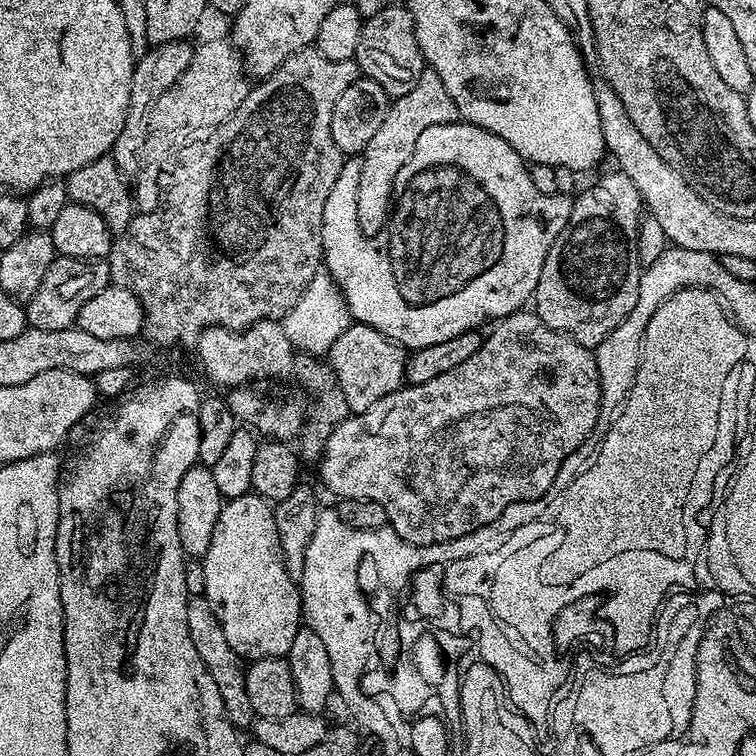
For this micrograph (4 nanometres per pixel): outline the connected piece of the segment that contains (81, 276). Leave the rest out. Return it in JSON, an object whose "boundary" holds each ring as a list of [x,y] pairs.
{"boundary":[[[57,256],[54,262],[46,270],[38,290],[26,301],[26,324],[27,327],[38,330],[66,330],[76,323],[78,310],[94,298],[101,288],[109,283],[108,269],[97,266],[95,263],[78,258],[66,258]]]}

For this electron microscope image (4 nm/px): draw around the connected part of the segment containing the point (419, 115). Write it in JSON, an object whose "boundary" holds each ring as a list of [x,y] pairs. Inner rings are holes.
{"boundary":[[[424,70],[416,79],[416,85],[406,94],[395,97],[389,103],[388,113],[382,126],[370,138],[359,157],[360,173],[356,187],[356,209],[360,219],[360,227],[371,234],[379,230],[388,218],[392,207],[392,191],[398,178],[398,170],[406,166],[410,154],[414,154],[414,146],[418,146],[418,137],[430,130],[430,126],[446,126],[457,123],[461,119],[458,106],[454,106],[454,98],[442,86],[442,78],[436,72]]]}

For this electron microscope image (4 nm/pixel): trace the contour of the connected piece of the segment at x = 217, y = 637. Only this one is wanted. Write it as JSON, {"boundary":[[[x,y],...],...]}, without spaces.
{"boundary":[[[203,595],[193,596],[189,599],[186,606],[186,626],[190,630],[194,650],[198,650],[206,670],[210,670],[210,678],[214,678],[214,686],[218,686],[218,694],[222,694],[226,718],[237,730],[251,729],[254,724],[254,713],[244,677],[245,661],[233,650],[230,642],[226,642],[226,634],[222,634],[222,626],[218,622],[210,602]]]}

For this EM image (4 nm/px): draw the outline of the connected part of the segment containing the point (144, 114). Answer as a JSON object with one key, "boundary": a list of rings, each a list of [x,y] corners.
{"boundary":[[[175,40],[170,44],[149,47],[144,57],[135,61],[132,69],[132,85],[130,86],[130,106],[126,110],[126,122],[122,122],[122,131],[111,150],[112,161],[124,178],[134,178],[140,172],[142,154],[146,150],[146,134],[150,130],[150,114],[148,109],[166,89],[180,76],[182,70],[190,64],[194,51],[188,40]]]}

